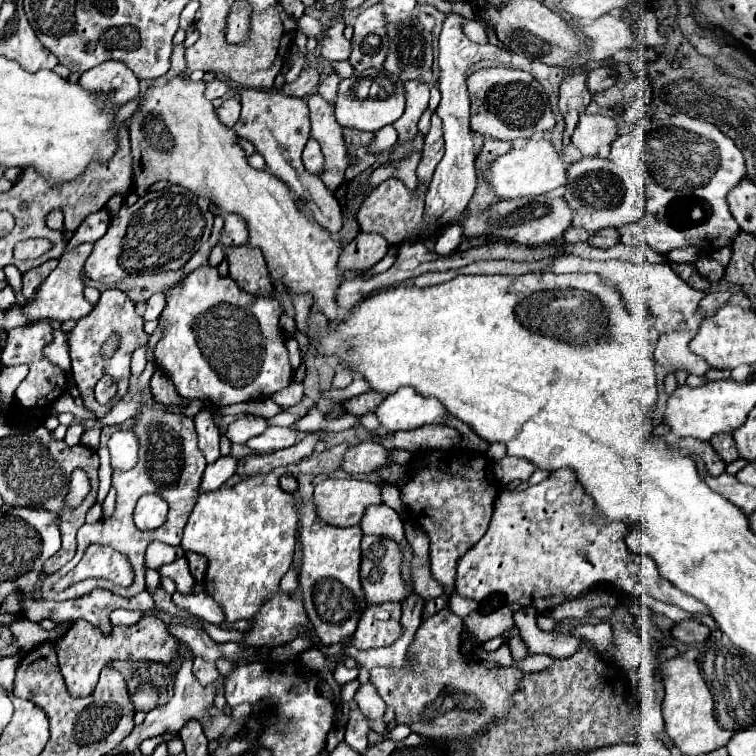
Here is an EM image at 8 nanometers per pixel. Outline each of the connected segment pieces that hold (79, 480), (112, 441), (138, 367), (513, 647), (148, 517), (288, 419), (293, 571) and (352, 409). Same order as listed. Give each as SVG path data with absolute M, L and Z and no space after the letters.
M75 470L71 476L71 488L67 494L65 504L67 506L77 506L83 502L83 498L89 492L89 476L85 474L85 470Z
M127 430L115 432L109 438L107 446L109 446L109 454L111 454L113 472L123 472L137 464L137 460L139 460L137 436L127 436Z
M147 346L135 350L135 356L131 358L131 372L133 372L133 376L139 376L145 370L145 350L147 350Z
M515 632L515 636L511 636L509 638L509 650L511 650L511 656L513 656L513 660L525 660L527 656L529 656L529 650L527 650L527 646L525 646L525 642L521 640L521 636Z
M145 494L139 498L135 508L135 524L141 530L157 530L161 524L165 524L167 516L167 504L157 494Z
M283 411L273 417L267 418L268 427L281 426L288 427L295 423L299 419L299 416L295 413Z
M291 566L289 568L289 572L283 576L283 580L281 580L281 590L283 592L289 592L289 594L293 594L295 590L297 590L297 586L299 586L299 580L297 580L297 576L299 576L299 572L297 572L297 566Z
M369 390L369 392L363 392L363 394L347 400L347 402L343 404L343 408L345 408L347 414L363 416L363 414L367 414L367 412L375 412L379 400L383 400L383 396L381 396L379 392L375 392L375 390Z

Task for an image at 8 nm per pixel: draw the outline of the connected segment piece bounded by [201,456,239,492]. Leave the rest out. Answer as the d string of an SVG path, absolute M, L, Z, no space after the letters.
M223 456L215 464L207 464L205 474L203 474L203 482L201 482L201 492L205 492L207 486L211 486L211 490L221 488L233 476L237 462L239 460L233 456Z

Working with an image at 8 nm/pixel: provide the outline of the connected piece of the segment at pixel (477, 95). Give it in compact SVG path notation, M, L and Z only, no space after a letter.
M503 66L477 70L467 78L467 90L471 98L471 132L475 134L513 142L517 138L531 138L531 134L555 126L549 98L529 72Z

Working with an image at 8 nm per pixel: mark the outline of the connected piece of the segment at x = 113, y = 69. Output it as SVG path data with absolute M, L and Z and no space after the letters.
M113 60L103 62L81 74L79 84L89 92L107 94L113 106L123 106L139 96L137 76L133 76L133 72L125 68L125 64Z

